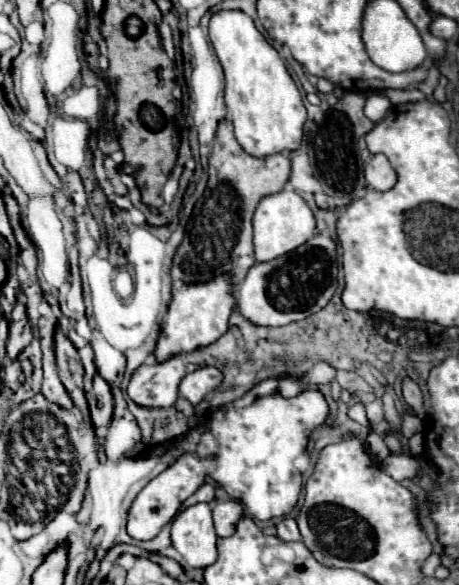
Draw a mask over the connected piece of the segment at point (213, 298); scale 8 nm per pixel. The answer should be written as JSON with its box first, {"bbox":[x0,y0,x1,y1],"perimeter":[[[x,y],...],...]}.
{"bbox":[156,273,236,361],"perimeter":[[[222,273],[204,283],[184,283],[172,297],[170,309],[162,321],[162,333],[156,345],[156,359],[166,361],[172,355],[182,355],[198,347],[210,345],[228,331],[228,319],[236,307],[232,277]]]}

